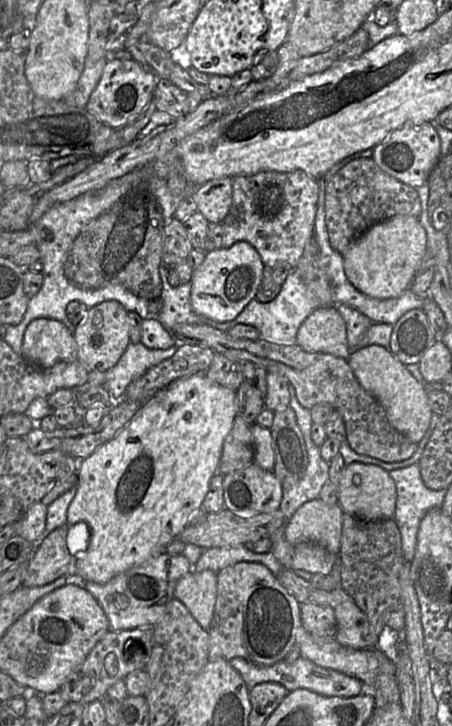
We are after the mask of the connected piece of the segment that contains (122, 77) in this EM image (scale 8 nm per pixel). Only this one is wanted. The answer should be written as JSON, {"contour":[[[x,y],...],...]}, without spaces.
{"contour":[[[113,58],[103,69],[86,109],[98,120],[115,129],[135,121],[154,95],[157,78],[134,59]]]}

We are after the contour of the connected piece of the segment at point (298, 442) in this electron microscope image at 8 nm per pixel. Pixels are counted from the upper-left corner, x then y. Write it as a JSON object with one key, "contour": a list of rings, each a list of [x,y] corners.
{"contour":[[[289,405],[274,412],[270,430],[275,452],[273,472],[282,483],[282,488],[291,488],[305,475],[309,459],[296,414]]]}

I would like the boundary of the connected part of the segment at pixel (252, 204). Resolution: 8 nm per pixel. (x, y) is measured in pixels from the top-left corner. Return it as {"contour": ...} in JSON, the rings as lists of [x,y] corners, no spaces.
{"contour":[[[303,170],[291,172],[262,171],[254,175],[237,175],[233,178],[233,198],[230,210],[223,220],[224,249],[236,242],[251,244],[259,253],[264,266],[273,269],[279,263],[288,263],[294,269],[303,254],[304,248],[314,235],[319,184]]]}

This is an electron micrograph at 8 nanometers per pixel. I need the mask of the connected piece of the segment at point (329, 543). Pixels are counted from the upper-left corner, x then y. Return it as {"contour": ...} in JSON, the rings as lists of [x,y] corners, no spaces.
{"contour":[[[319,497],[304,503],[286,522],[286,540],[293,546],[312,542],[339,556],[342,544],[342,517],[340,504],[327,504]]]}

